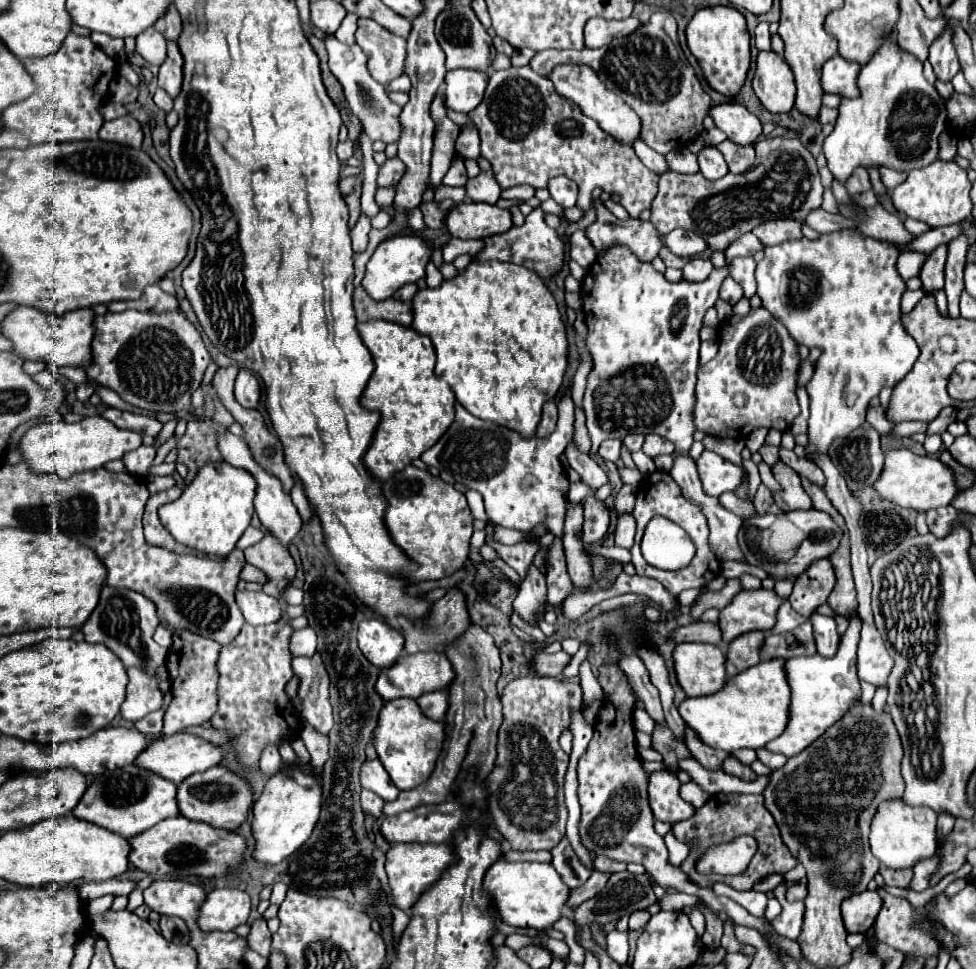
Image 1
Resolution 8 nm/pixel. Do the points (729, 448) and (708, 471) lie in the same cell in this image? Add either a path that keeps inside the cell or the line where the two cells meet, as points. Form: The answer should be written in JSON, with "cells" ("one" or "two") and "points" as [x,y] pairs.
{"cells":"two","points":[[705,450],[715,452],[717,453],[717,455],[724,457],[727,461],[730,461],[731,463],[734,463],[735,465],[744,468]]}

